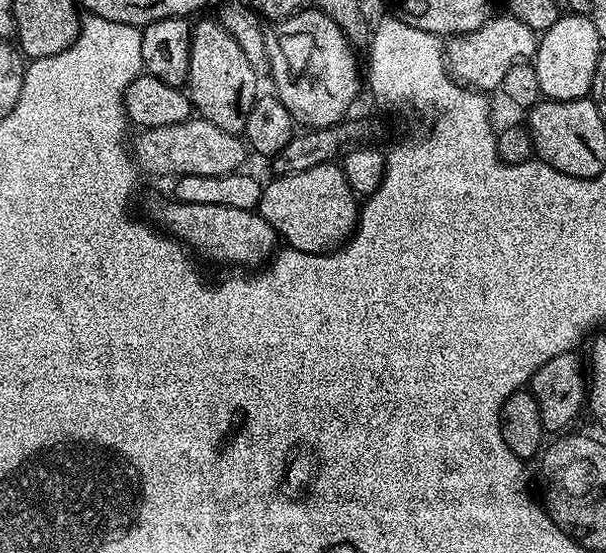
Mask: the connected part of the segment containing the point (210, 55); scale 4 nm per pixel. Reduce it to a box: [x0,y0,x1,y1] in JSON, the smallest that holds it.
[185,19,261,134]

